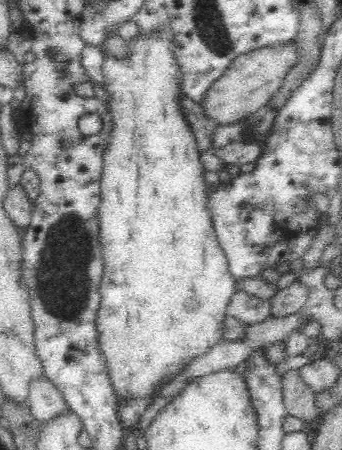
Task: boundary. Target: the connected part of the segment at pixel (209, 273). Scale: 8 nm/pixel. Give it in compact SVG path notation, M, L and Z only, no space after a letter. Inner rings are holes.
M168 23L167 25L156 25L149 33L138 33L133 38L130 38L130 40L127 41L125 46L127 46L127 51L125 52L125 55L114 55L114 53L110 53L108 49L101 49L101 51L104 52L104 58L101 66L101 75L103 78L103 88L104 90L106 90L106 96L108 96L108 100L106 100L105 107L108 109L109 116L111 119L111 129L109 130L109 137L105 144L106 148L104 148L103 164L101 167L102 176L99 182L101 189L101 199L98 210L99 245L102 247L101 253L103 254L104 272L100 284L100 293L102 301L100 304L100 310L98 310L98 318L96 318L96 327L98 327L98 331L100 331L100 347L102 347L102 351L104 351L104 357L106 357L106 363L108 363L108 371L110 371L110 379L112 379L112 383L114 383L114 389L116 389L116 393L118 393L118 396L121 401L134 397L143 397L144 395L147 395L153 389L153 386L156 383L159 383L159 380L166 373L173 373L176 369L184 370L184 366L186 366L190 361L193 361L199 354L202 354L211 344L220 341L221 336L219 330L221 327L221 320L227 313L227 306L231 300L231 297L236 292L236 290L234 289L236 281L228 270L226 255L224 254L222 247L219 246L219 242L214 229L211 208L208 207L208 200L210 200L211 196L209 196L208 194L208 182L206 182L206 178L204 178L204 174L206 174L206 168L202 166L202 158L200 158L200 156L202 156L202 152L199 150L198 141L196 141L196 135L194 135L194 131L192 131L192 125L188 123L188 119L186 119L186 115L184 115L184 103L182 103L182 98L187 98L187 96L186 93L184 93L184 89L182 89L182 82L184 82L184 73L182 73L182 67L180 67L180 63L178 63L178 57L176 57L176 52L180 49L178 46L178 41L176 41L176 33L174 33L174 29L170 27L170 23Z

